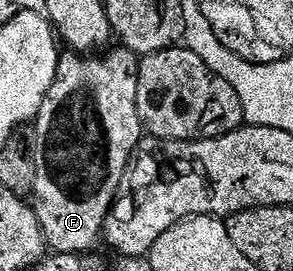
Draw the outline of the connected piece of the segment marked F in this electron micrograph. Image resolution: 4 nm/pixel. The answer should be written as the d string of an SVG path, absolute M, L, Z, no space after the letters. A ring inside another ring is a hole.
M110 49L104 56L62 53L57 64L55 80L39 108L35 125L32 127L35 188L31 195L31 205L43 228L48 249L59 254L88 254L94 249L97 238L99 242L102 237L109 207L113 205L117 190L125 179L125 172L135 157L137 147L143 141L141 121L137 115L139 58L130 50L116 49Z

